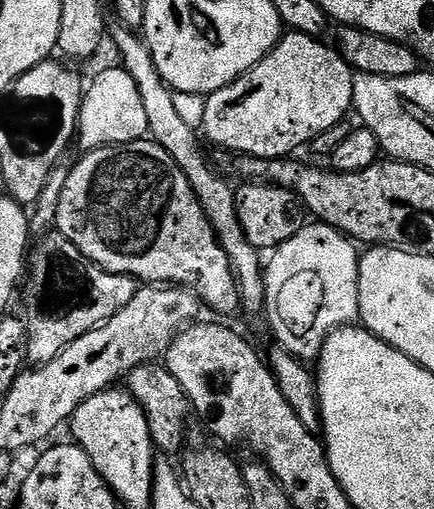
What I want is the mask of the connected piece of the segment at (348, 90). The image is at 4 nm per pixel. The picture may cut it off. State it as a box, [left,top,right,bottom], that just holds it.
[201,31,355,160]

